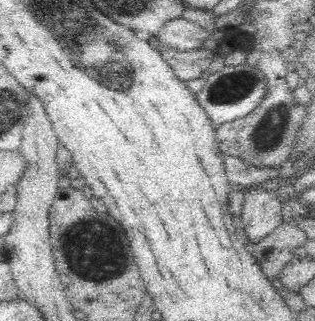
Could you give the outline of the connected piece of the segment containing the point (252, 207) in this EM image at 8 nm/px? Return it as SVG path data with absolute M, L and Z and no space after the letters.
M262 188L241 193L243 204L241 225L246 233L247 247L259 243L282 223L282 205L278 191L264 191Z

